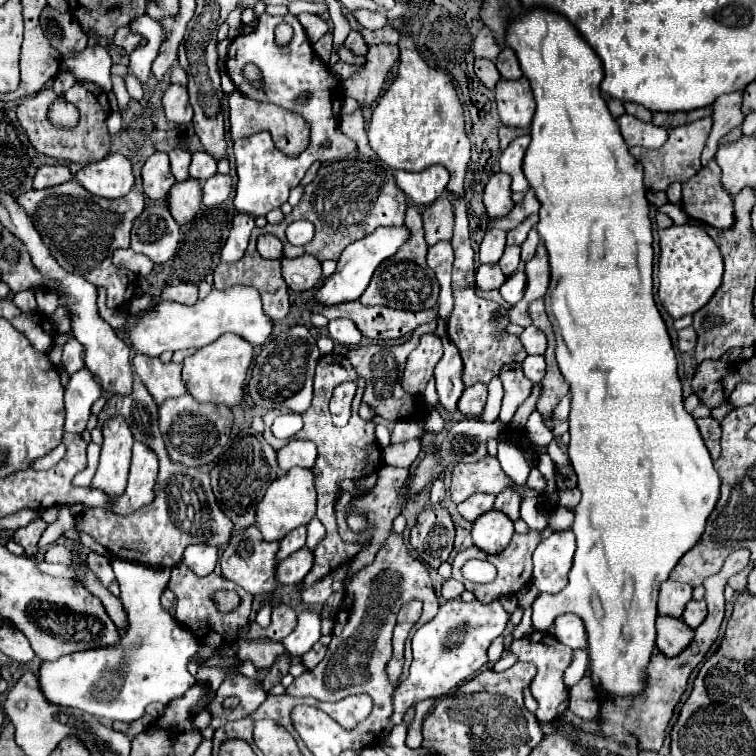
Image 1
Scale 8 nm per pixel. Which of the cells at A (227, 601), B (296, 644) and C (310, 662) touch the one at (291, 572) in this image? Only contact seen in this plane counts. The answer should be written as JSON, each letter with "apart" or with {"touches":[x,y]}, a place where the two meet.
{"A":"apart","B":"apart","C":"apart"}

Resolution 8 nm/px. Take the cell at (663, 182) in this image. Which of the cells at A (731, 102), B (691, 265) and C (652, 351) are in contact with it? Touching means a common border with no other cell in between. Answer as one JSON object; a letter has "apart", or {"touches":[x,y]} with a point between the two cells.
{"A":{"touches":[706,141]},"B":"apart","C":{"touches":[642,167]}}

